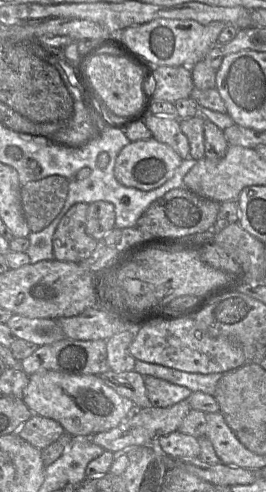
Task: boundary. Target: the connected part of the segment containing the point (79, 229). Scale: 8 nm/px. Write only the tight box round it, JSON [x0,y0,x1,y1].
[52,203,100,263]

